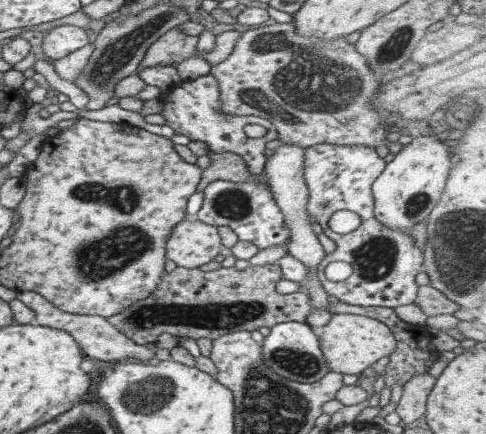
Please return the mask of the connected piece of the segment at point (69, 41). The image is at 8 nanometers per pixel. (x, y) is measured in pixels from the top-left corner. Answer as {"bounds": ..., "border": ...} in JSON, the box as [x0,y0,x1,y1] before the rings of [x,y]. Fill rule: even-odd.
{"bounds":[42,24,89,60],"border":[[[64,24],[44,34],[42,38],[42,52],[50,59],[58,60],[80,48],[84,48],[88,43],[89,38],[83,28]]]}

